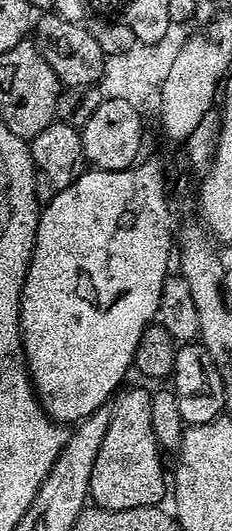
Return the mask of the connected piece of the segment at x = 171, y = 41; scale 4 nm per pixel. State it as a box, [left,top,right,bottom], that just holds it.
[97,23,190,111]

